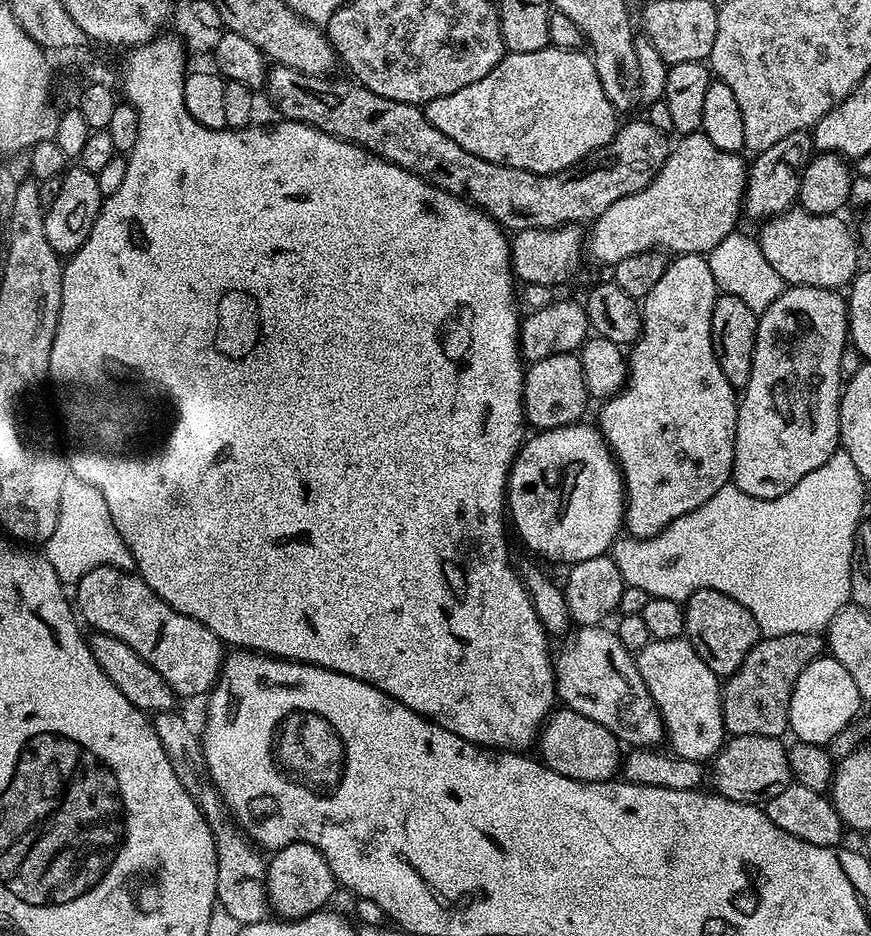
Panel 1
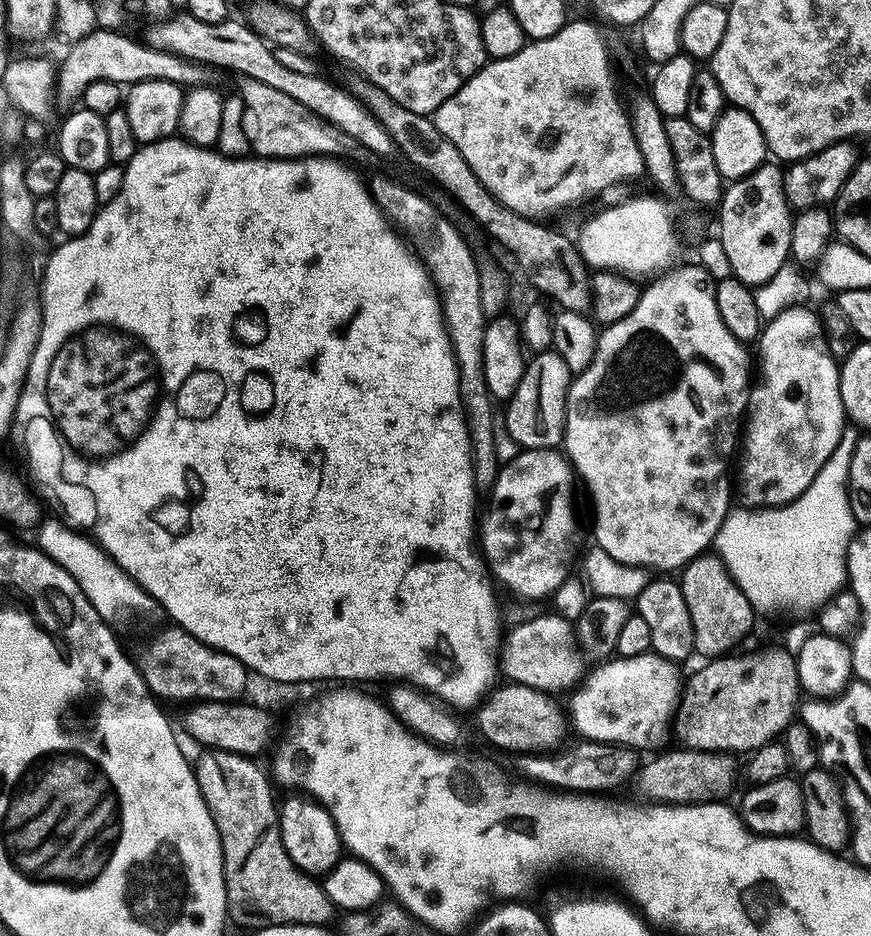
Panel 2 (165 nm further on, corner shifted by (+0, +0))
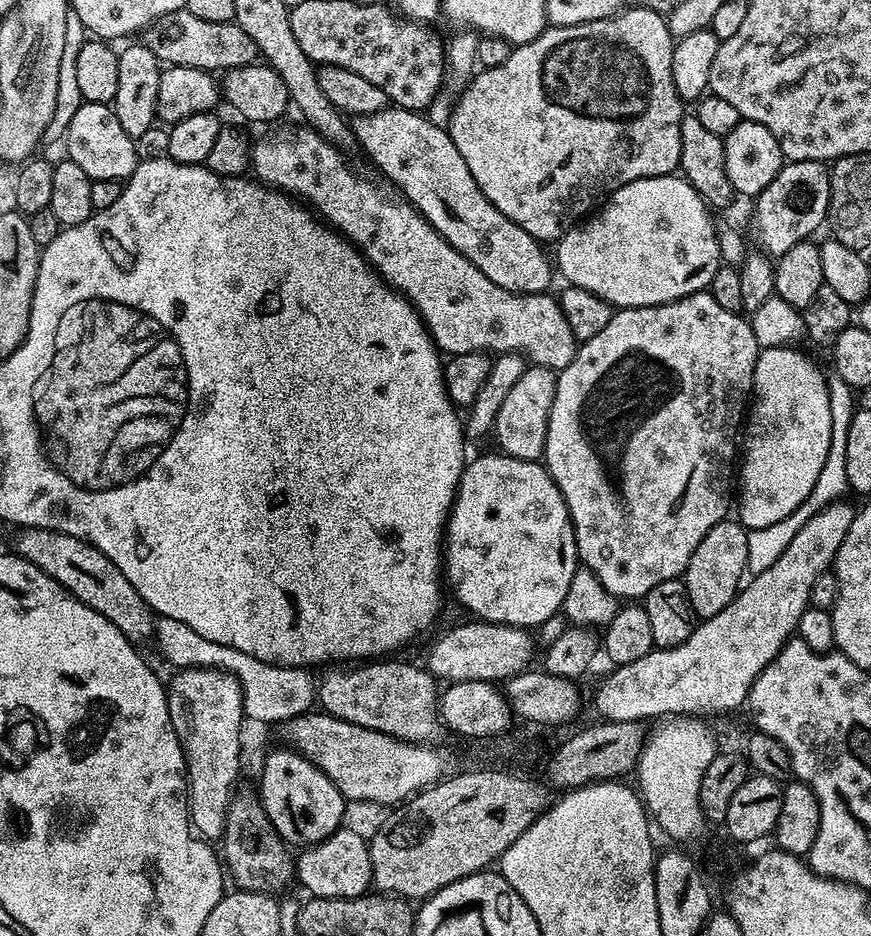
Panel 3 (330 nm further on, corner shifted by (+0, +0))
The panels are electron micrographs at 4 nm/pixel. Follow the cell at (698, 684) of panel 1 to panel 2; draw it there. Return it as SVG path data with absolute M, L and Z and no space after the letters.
M650 651L638 654L634 658L609 659L601 663L587 675L580 687L571 693L572 712L570 708L570 724L581 732L584 740L596 740L599 744L625 744L627 748L643 750L643 748L659 749L668 736L668 723L673 723L677 709L682 703L682 676L677 661L667 660Z

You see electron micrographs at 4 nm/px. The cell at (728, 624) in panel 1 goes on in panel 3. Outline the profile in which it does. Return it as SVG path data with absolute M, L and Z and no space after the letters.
M725 518L712 527L710 534L698 542L698 550L690 554L682 579L690 606L697 617L707 618L726 610L740 591L748 562L748 533L749 529L739 519Z

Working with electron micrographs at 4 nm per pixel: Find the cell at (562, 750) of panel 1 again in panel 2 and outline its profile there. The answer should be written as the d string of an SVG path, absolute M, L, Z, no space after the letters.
M505 683L497 687L479 705L475 713L476 724L480 732L502 751L516 752L515 754L548 754L559 749L564 739L570 733L570 720L564 712L555 704L553 697L546 692L539 692L525 684Z

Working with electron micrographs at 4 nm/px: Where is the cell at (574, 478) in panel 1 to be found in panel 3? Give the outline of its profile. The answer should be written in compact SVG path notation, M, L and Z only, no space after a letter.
M495 455L480 456L465 463L452 511L448 514L446 559L442 568L447 583L448 580L452 583L457 602L466 611L473 612L477 621L535 630L564 607L570 578L574 578L578 567L576 535L560 488L543 463Z

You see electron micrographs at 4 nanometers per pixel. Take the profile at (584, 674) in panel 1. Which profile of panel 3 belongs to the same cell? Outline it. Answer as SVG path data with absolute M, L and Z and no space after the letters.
M471 622L444 632L428 648L426 667L437 681L487 680L503 682L525 671L532 660L534 636L531 631L511 628L508 624Z

